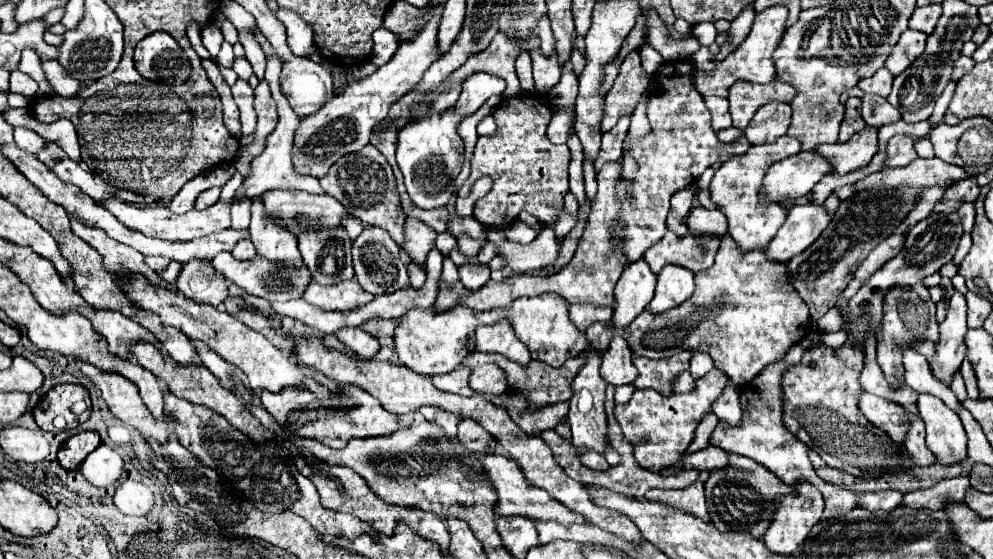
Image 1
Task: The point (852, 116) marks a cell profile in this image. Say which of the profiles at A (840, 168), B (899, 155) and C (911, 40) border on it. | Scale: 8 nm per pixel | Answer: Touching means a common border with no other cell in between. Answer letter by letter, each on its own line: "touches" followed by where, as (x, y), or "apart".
A: touches (853, 135)
B: apart
C: apart

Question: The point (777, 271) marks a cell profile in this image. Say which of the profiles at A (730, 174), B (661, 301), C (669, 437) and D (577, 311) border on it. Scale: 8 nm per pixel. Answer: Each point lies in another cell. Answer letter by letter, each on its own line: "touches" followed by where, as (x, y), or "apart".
A: touches (738, 246)
B: touches (681, 303)
C: touches (722, 371)
D: touches (594, 322)

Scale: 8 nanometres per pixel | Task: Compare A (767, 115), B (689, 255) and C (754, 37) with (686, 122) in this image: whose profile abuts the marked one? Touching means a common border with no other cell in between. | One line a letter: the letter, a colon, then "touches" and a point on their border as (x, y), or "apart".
A: touches (747, 138)
B: touches (654, 243)
C: touches (694, 84)

